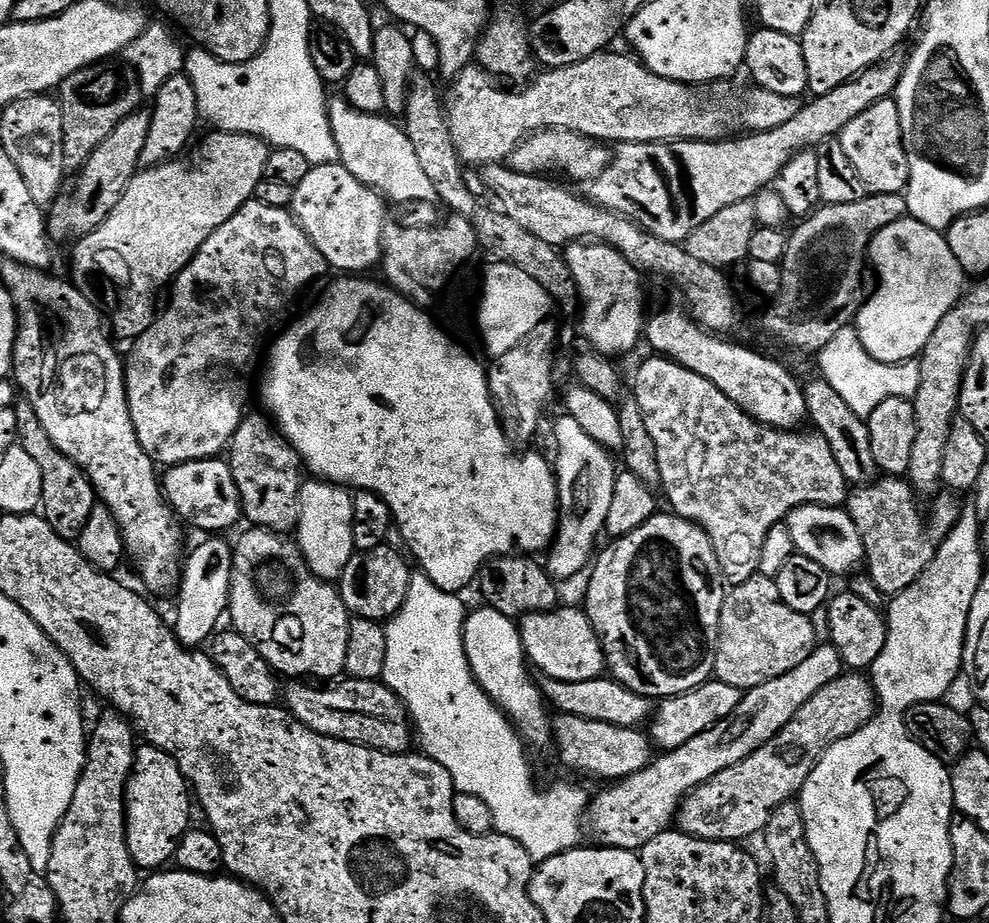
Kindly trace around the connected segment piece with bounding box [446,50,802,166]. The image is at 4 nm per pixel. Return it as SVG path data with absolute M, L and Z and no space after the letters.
M605 50L594 54L590 58L586 58L586 62L574 62L574 66L562 66L561 68L550 68L541 71L531 81L533 82L529 88L520 88L517 92L507 92L504 88L499 88L497 81L492 73L485 72L479 66L469 66L464 68L456 75L456 79L451 81L449 92L446 92L446 115L448 117L448 129L450 130L450 138L454 138L454 146L458 150L461 161L468 166L483 166L488 163L504 162L509 159L514 151L527 136L533 132L545 132L548 128L554 130L566 130L567 132L577 132L579 136L586 136L593 142L599 140L609 140L609 145L617 144L649 144L650 142L670 141L670 140L726 140L729 138L739 138L745 134L753 132L765 132L766 130L775 130L777 126L783 126L785 122L790 122L790 118L795 118L798 110L802 107L801 97L783 96L782 94L774 94L772 90L765 88L757 88L744 84L732 84L731 79L716 80L713 84L683 84L682 82L674 82L662 78L658 74L654 74L647 66L640 63L635 55L627 54L623 56L620 52L612 52L613 50Z

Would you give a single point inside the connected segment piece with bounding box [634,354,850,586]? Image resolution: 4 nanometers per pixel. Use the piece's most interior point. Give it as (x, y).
(734, 477)

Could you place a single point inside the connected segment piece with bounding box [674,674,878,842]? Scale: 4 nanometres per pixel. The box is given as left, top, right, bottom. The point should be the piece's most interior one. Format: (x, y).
(735, 804)

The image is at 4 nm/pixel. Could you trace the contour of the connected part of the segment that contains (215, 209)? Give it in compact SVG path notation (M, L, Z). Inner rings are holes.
M212 130L209 133L201 142L192 164L183 164L185 161L177 158L168 164L137 171L130 186L126 186L126 194L118 198L118 206L110 210L102 226L75 241L71 279L96 307L97 313L108 315L111 331L116 331L127 342L135 341L144 332L152 312L148 303L175 281L176 275L189 264L194 254L198 254L198 250L202 250L206 238L210 238L218 226L230 222L230 218L234 218L234 214L255 197L258 182L266 178L264 171L270 148L264 141L257 136L237 132Z

